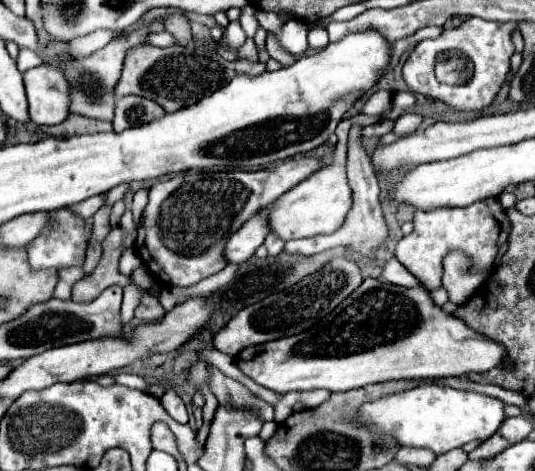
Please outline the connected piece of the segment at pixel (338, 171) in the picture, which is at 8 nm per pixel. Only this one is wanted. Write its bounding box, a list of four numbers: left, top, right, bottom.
[269,115,375,241]

